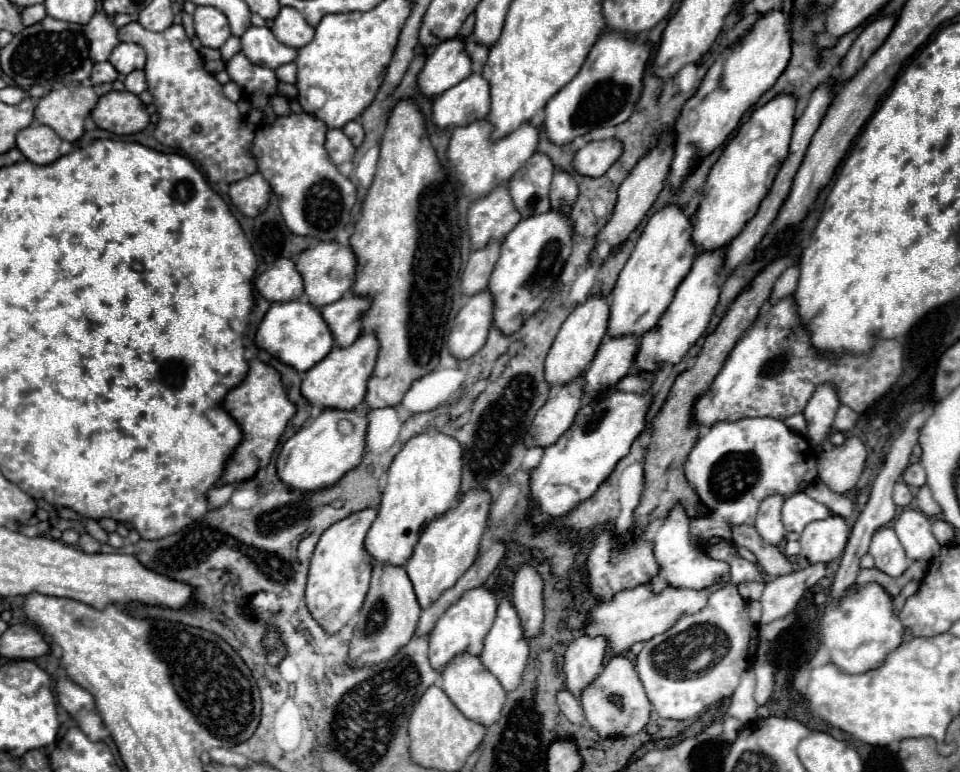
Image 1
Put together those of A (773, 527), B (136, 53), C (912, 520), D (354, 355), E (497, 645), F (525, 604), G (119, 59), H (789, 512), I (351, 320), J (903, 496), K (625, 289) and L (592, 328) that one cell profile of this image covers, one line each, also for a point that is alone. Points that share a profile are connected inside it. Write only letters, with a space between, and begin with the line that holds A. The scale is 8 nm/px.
A
B G
C
D
E
F
H
I
J
K
L

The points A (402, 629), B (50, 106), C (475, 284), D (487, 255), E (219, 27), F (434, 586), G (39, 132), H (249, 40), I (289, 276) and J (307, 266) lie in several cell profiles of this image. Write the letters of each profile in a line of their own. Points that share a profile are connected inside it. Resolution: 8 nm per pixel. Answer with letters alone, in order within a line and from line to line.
A
B
C D
E
F
G
H
I
J

